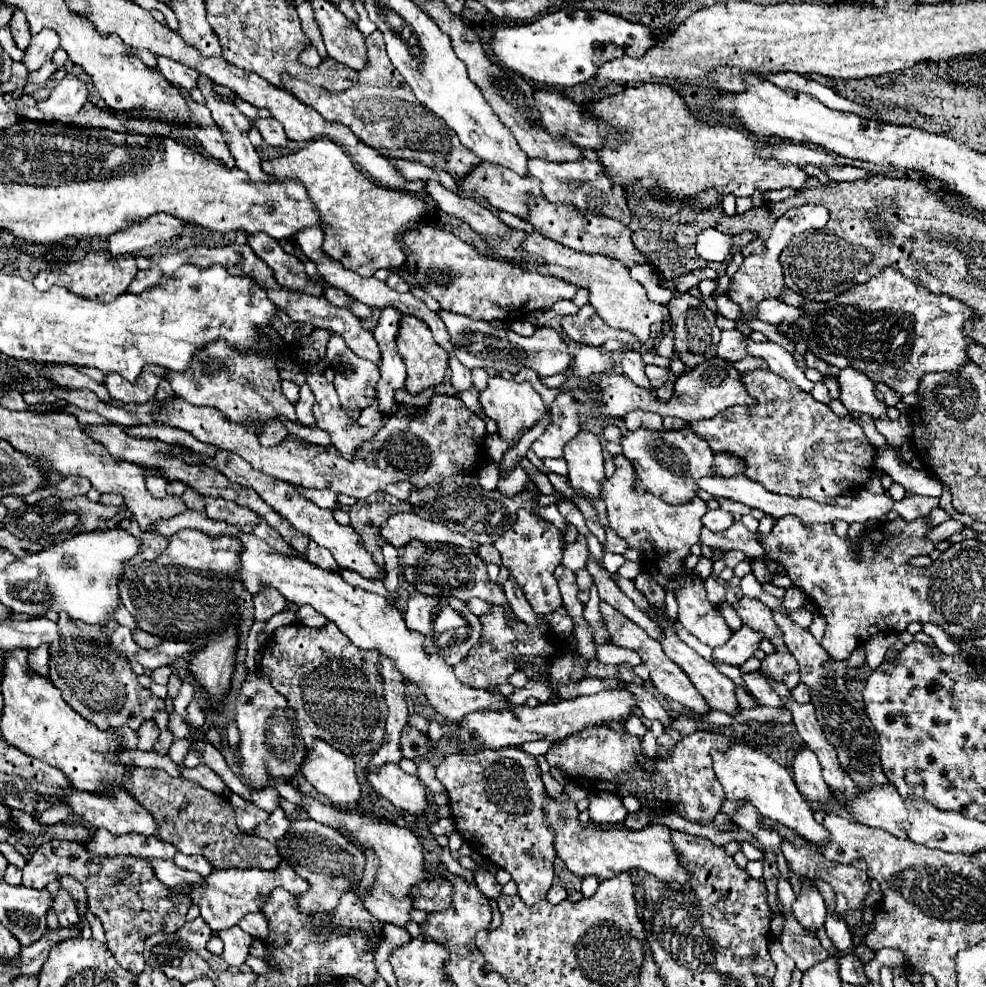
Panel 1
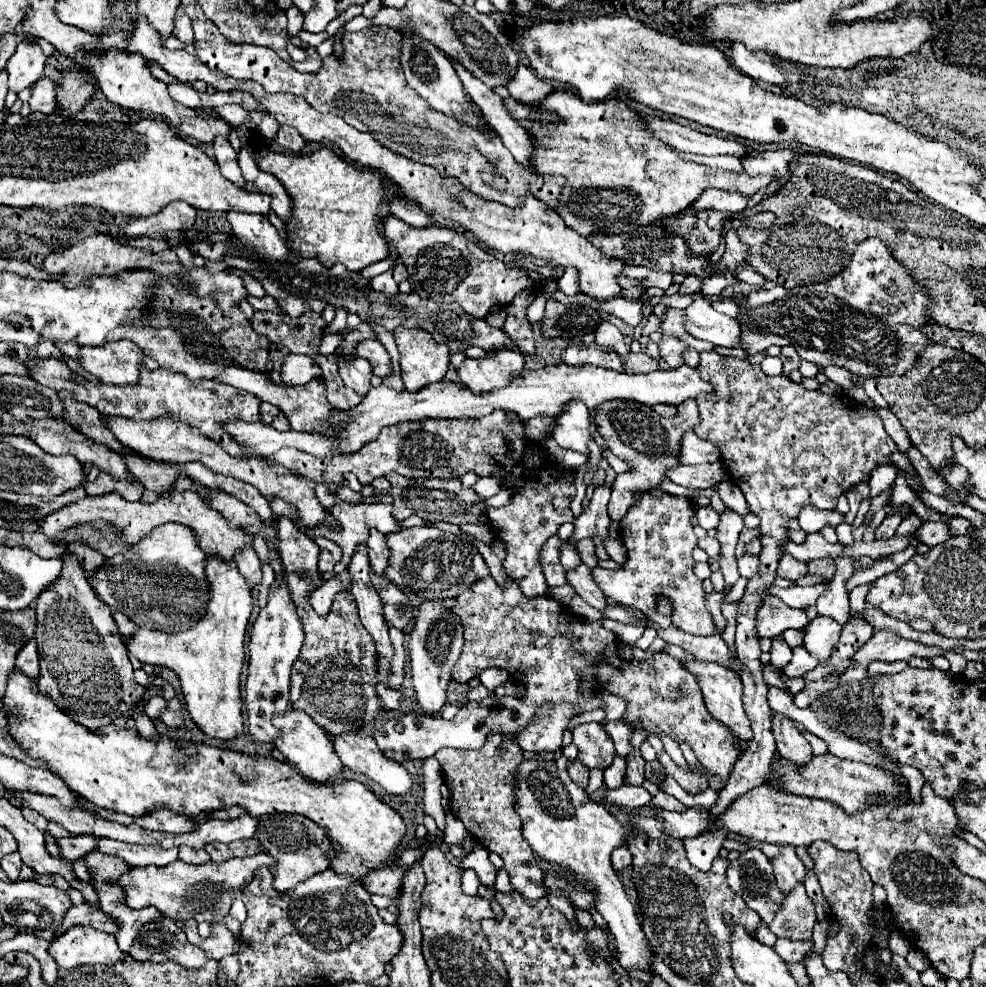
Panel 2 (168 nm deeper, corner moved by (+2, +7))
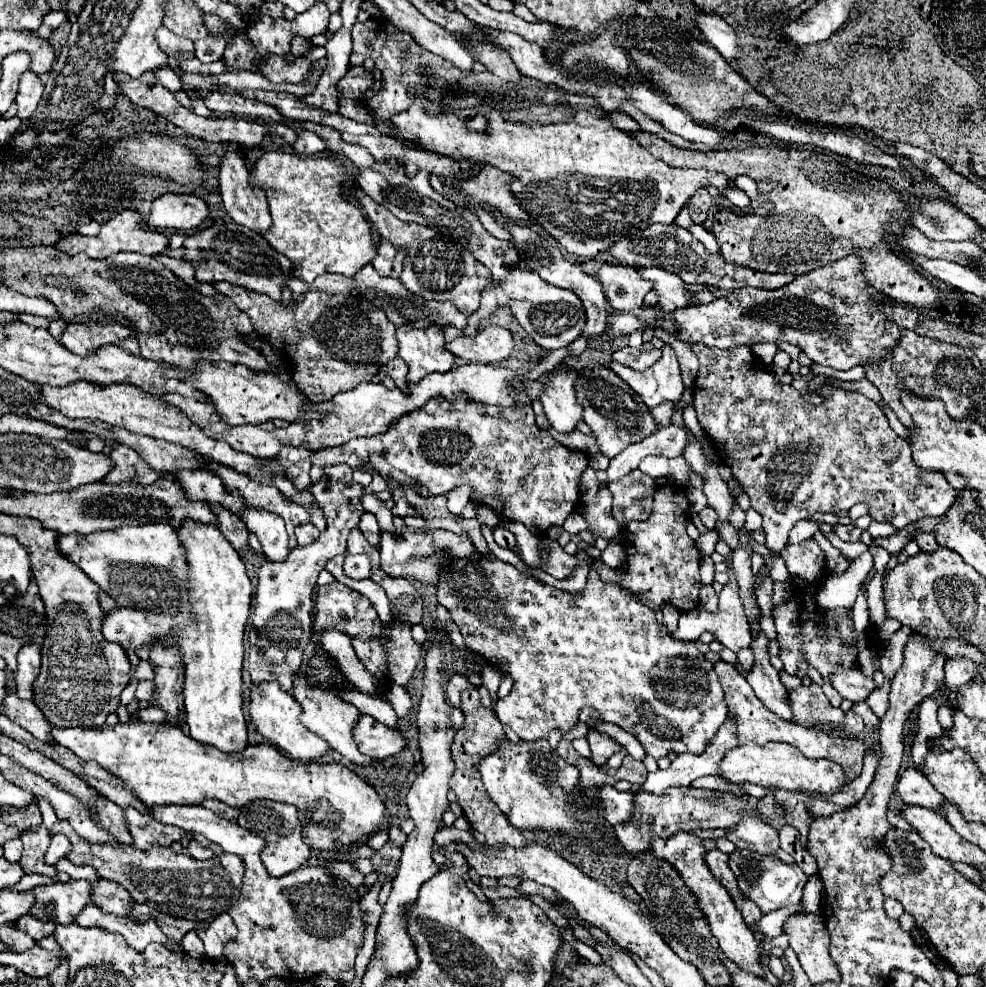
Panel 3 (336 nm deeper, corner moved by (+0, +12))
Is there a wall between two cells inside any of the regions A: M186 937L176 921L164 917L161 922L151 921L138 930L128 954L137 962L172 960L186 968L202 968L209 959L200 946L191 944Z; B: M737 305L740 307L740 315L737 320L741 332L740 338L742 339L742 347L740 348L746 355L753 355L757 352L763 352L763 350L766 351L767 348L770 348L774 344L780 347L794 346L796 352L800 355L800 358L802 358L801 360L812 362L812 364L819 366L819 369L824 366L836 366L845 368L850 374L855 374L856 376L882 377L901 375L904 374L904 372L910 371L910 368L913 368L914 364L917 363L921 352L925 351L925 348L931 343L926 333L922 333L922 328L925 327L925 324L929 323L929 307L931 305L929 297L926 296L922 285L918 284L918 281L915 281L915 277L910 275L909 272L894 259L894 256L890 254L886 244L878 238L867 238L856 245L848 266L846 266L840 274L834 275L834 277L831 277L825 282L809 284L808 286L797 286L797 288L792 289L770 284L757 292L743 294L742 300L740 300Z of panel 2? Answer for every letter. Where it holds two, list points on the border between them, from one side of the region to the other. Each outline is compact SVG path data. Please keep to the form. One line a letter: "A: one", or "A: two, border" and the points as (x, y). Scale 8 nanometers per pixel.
A: one
B: one

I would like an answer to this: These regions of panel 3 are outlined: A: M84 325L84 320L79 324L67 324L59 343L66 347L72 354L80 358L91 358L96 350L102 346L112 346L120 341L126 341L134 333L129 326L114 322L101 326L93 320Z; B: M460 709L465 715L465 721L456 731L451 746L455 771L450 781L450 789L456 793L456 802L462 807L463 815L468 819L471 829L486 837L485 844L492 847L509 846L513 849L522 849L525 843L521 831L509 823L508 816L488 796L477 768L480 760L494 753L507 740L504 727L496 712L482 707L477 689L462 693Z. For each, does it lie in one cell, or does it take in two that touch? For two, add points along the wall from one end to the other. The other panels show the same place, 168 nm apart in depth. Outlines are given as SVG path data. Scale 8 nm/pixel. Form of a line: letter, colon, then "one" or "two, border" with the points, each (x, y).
A: one
B: one

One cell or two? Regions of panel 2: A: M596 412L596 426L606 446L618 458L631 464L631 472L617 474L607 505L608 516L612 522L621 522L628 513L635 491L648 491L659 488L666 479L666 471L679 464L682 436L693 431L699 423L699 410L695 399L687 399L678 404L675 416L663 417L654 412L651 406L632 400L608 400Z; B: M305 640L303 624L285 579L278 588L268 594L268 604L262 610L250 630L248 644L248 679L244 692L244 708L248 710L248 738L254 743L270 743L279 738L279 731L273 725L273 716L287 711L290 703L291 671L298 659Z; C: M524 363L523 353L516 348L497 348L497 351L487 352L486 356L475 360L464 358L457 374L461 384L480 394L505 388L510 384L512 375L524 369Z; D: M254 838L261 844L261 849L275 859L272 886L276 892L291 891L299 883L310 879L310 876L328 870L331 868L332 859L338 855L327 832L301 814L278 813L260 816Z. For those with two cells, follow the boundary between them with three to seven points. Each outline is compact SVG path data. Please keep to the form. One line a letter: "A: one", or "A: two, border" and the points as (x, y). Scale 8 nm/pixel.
A: one
B: one
C: one
D: one

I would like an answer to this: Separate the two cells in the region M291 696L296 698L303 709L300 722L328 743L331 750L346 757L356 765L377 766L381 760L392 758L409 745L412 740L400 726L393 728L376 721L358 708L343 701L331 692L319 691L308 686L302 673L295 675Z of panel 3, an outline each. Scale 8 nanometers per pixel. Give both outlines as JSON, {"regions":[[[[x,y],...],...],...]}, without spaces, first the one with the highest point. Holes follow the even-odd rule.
{"regions":[[[[302,673],[295,675],[291,696],[296,698],[303,709],[300,715],[300,722],[313,731],[315,735],[319,735],[324,742],[328,743],[331,750],[336,751],[340,755],[346,757],[356,765],[377,766],[379,760],[373,760],[367,755],[361,753],[355,741],[355,728],[359,723],[361,711],[354,707],[351,703],[343,701],[341,697],[337,697],[331,692],[319,691],[308,686]]],[[[361,714],[355,728],[355,741],[362,754],[373,760],[386,760],[399,754],[412,740],[400,726],[393,728]]]]}

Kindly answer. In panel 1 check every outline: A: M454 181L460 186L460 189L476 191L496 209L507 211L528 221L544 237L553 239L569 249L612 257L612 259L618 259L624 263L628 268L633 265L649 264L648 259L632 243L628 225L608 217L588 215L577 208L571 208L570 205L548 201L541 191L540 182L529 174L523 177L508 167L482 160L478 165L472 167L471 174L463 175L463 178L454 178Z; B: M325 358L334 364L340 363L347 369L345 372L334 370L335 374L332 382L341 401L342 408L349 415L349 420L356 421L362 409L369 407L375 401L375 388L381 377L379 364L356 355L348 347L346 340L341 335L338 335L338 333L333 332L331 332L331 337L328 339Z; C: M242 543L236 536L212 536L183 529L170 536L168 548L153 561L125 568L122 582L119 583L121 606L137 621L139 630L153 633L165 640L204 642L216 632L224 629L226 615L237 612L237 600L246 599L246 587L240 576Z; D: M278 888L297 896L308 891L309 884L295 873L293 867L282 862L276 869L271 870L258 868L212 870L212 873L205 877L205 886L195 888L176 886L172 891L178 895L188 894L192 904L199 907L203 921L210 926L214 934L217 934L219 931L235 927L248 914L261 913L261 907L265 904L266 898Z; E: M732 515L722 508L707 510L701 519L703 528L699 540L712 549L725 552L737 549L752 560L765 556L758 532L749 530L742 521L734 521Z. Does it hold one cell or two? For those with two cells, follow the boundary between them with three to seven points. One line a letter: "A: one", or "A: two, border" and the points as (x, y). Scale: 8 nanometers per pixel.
A: two, border (543, 198), (538, 197), (529, 202), (529, 209), (525, 219)
B: one
C: one
D: one
E: two, border (734, 521), (721, 531), (713, 531), (706, 526), (703, 527)

